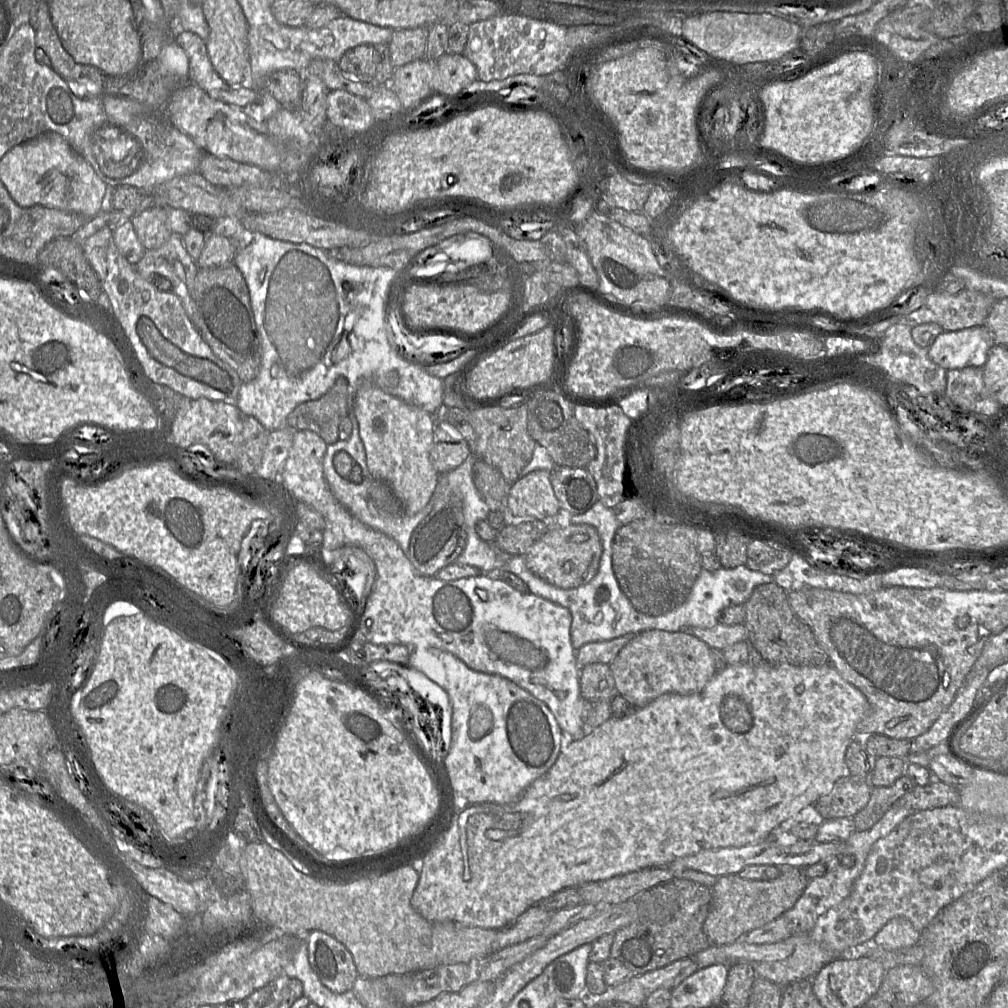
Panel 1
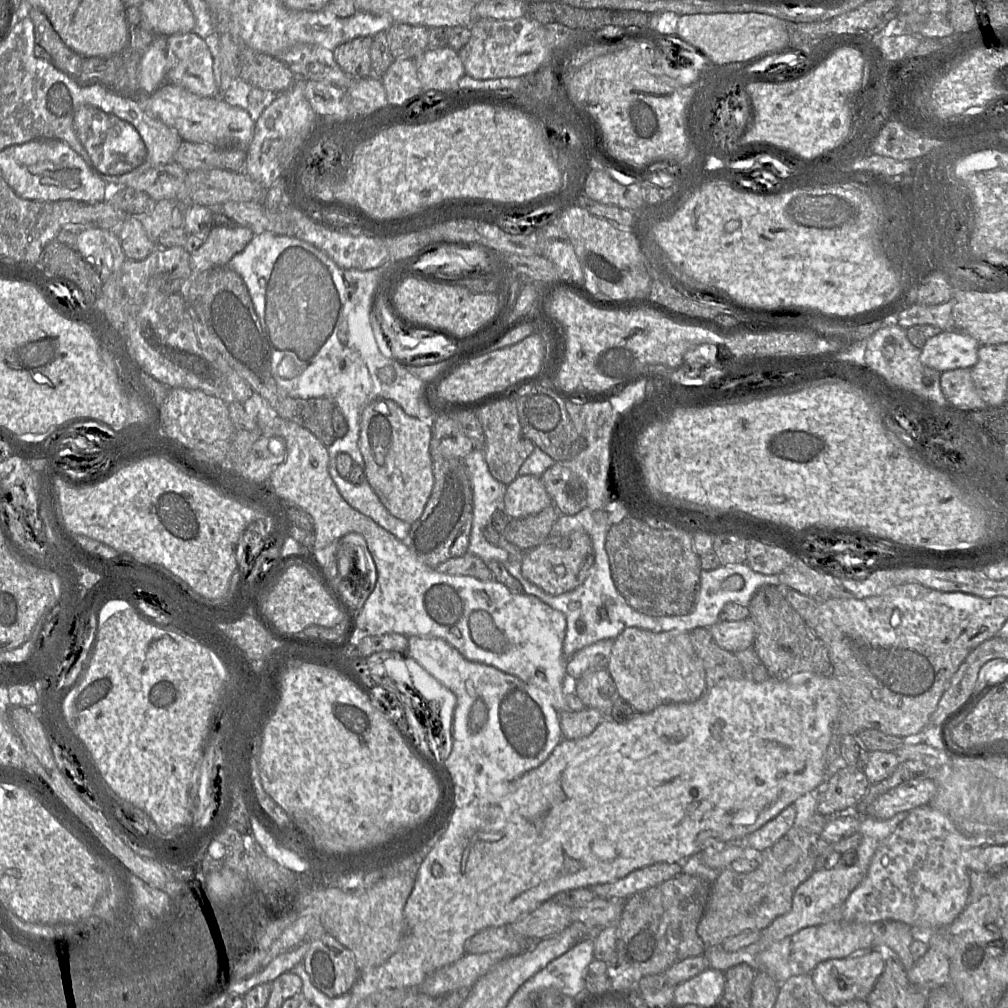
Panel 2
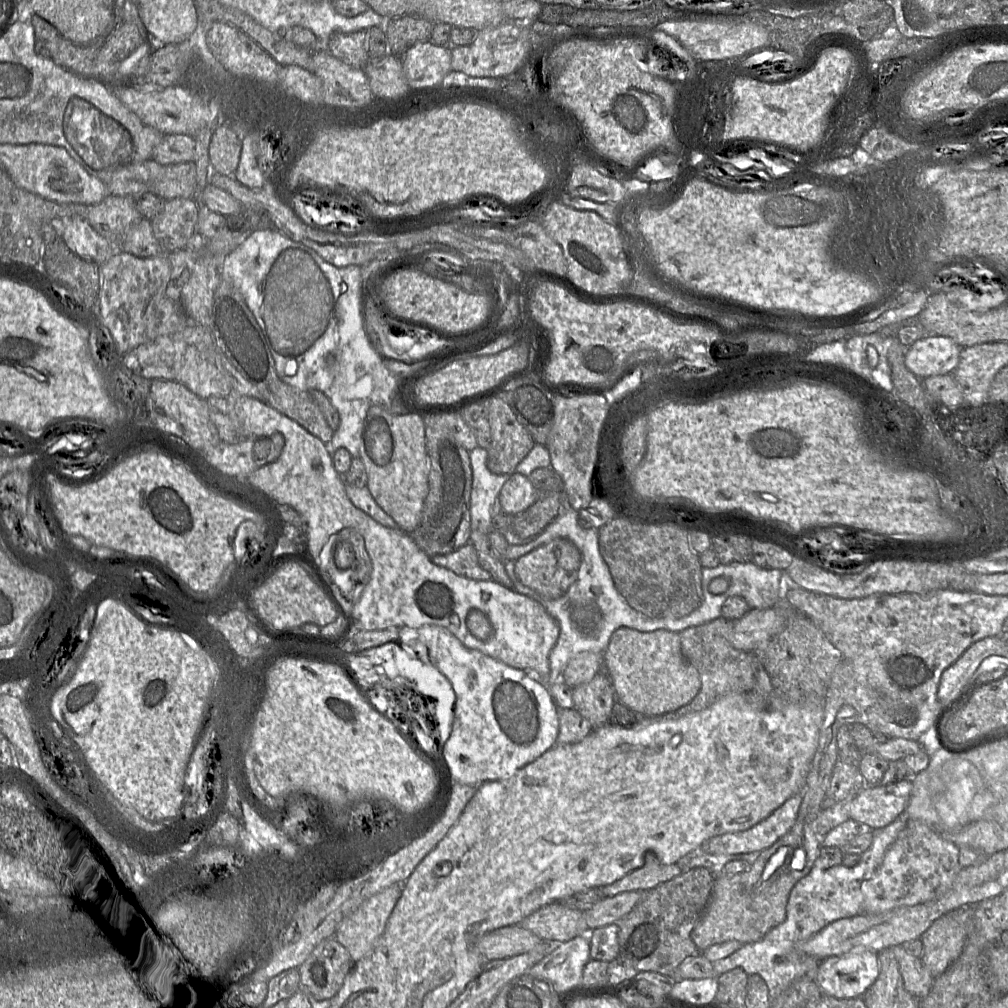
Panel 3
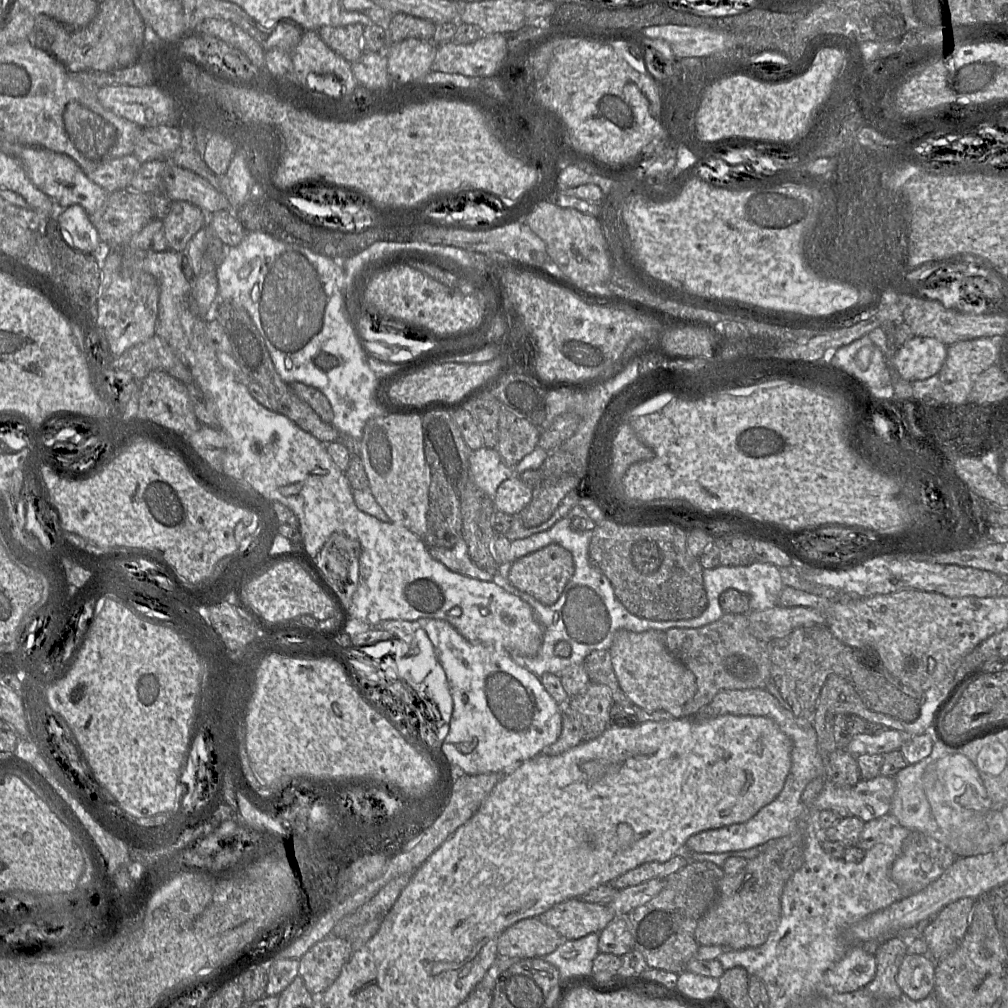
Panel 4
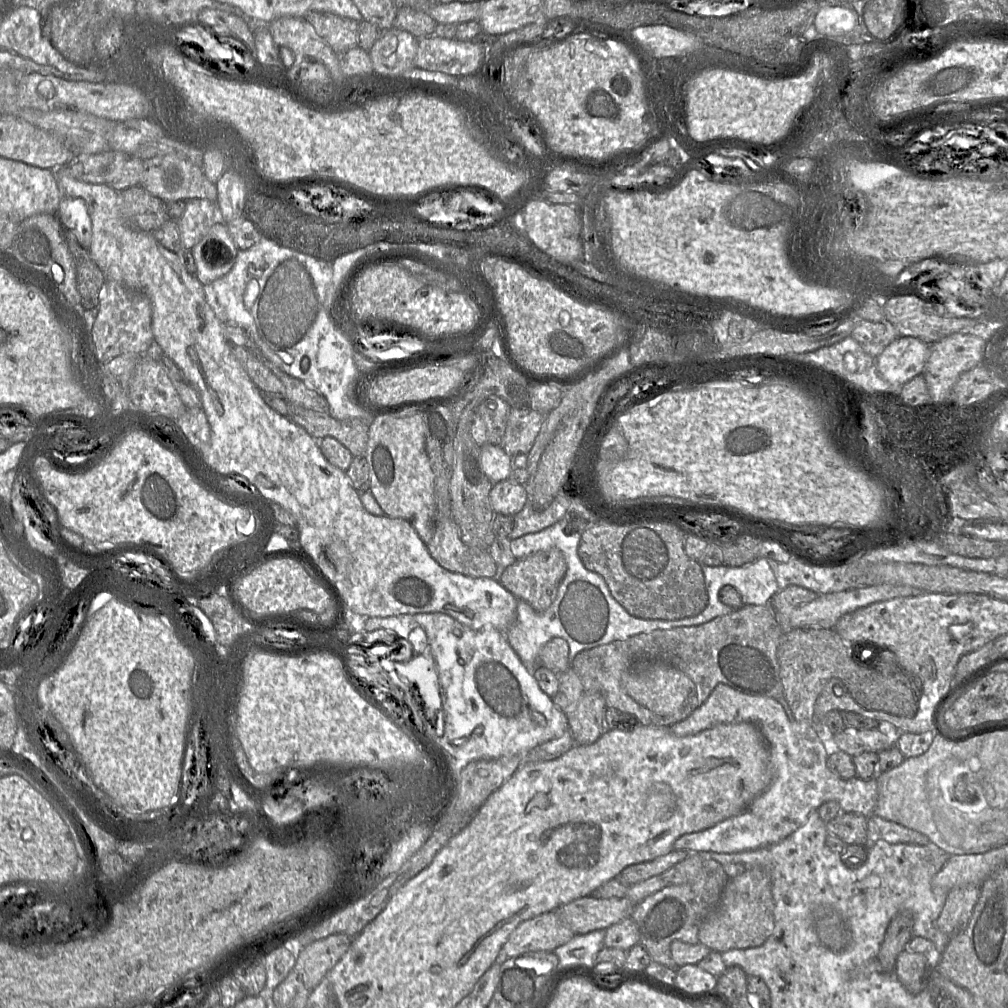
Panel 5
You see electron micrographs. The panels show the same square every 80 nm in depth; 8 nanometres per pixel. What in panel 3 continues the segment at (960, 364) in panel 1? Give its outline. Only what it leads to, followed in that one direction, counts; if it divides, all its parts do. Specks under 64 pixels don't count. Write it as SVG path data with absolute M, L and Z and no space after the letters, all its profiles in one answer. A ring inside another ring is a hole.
M927 335L906 349L905 366L919 378L945 375L956 369L961 350L949 337Z

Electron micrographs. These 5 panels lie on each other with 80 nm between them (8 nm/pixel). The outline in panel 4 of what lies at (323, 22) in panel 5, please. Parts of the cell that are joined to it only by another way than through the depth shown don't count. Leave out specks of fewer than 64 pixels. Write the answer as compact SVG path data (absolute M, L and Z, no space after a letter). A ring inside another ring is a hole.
M361 24L323 26L317 33L329 48L349 63L353 63L363 55L363 29Z

